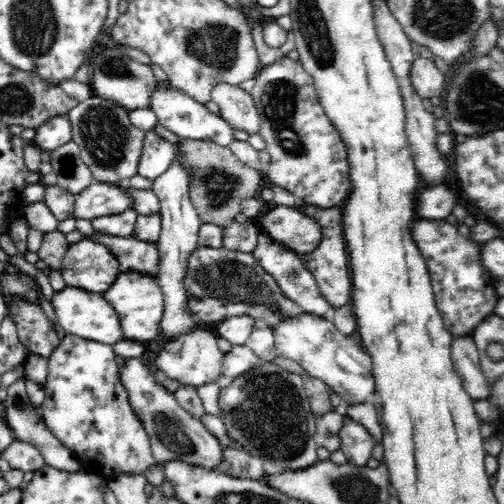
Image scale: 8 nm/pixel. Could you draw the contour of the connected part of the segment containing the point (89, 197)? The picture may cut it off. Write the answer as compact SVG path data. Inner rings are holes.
M93 182L83 192L75 196L74 218L91 221L99 216L134 210L135 197L119 186Z

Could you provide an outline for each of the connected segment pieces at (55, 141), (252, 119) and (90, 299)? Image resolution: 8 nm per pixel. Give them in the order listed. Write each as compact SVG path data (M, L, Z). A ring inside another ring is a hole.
M68 115L53 117L36 129L37 134L31 144L38 145L42 150L52 151L72 141L73 127Z
M225 83L216 86L211 100L218 104L219 116L232 128L248 135L259 134L262 129L261 116L250 93L239 85Z
M67 286L62 292L54 293L51 302L58 322L68 334L111 345L125 338L121 330L120 317L103 294Z

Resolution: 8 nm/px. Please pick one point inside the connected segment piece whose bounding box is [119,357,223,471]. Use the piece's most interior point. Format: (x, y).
(175, 435)

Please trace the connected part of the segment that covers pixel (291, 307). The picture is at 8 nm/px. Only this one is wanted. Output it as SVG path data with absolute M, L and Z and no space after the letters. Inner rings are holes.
M198 248L190 256L190 270L186 274L186 289L190 295L190 307L196 313L199 320L206 322L223 321L232 316L251 316L254 320L260 320L274 331L286 318L305 314L305 310L298 303L288 299L280 289L280 285L272 275L268 274L252 253L234 252L226 248Z

